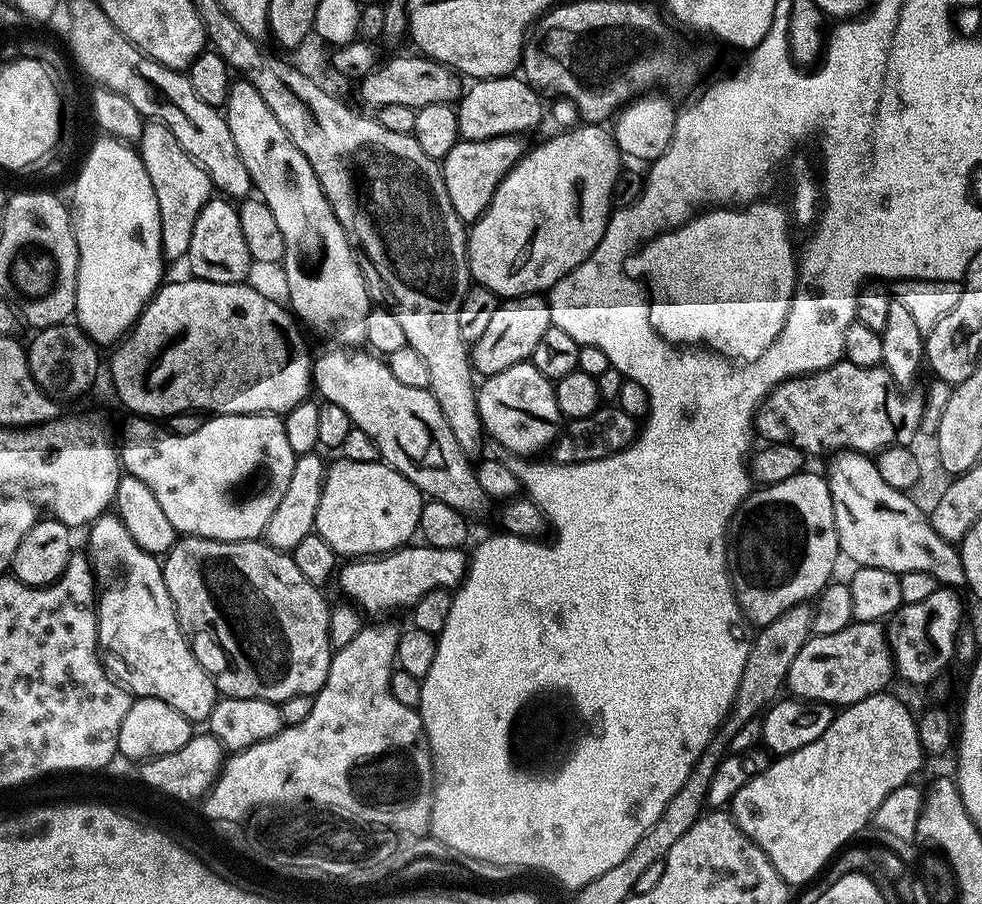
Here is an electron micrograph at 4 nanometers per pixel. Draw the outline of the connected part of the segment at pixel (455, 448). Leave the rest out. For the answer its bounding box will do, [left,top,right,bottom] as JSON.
[312,346,490,514]

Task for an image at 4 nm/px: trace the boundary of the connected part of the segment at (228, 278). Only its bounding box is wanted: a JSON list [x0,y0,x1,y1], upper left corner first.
[186,198,254,284]

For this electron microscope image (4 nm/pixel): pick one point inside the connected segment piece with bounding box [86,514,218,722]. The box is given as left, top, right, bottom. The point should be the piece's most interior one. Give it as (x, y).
(140, 641)

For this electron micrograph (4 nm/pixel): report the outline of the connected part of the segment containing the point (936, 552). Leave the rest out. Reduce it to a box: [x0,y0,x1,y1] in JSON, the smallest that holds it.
[826,452,965,590]

